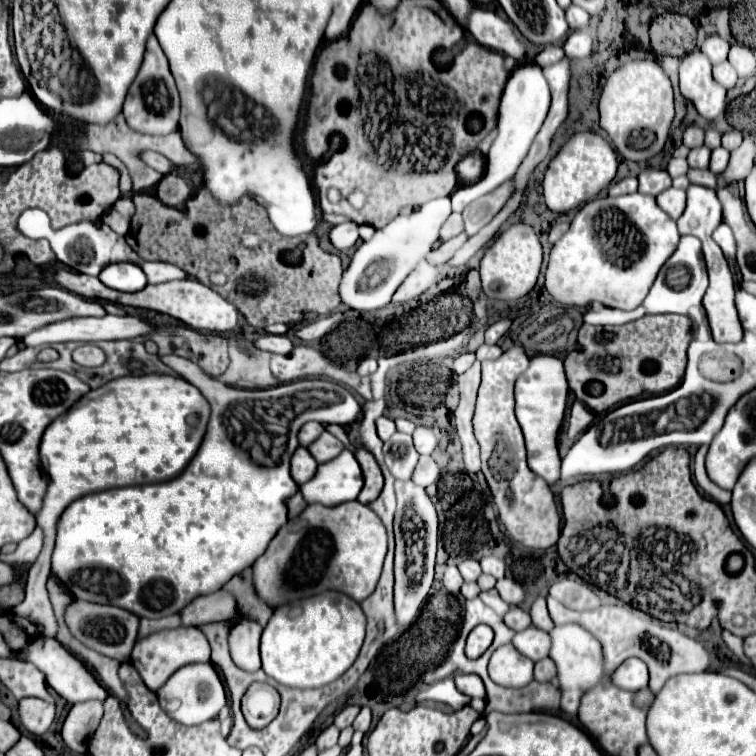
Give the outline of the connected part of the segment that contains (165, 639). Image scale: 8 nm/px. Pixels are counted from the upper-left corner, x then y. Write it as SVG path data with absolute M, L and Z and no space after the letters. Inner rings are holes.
M176 627L170 631L154 633L142 641L138 641L134 645L132 657L130 657L130 663L136 667L142 681L152 691L162 687L168 681L168 677L174 671L178 671L180 667L190 665L190 663L206 663L206 661L210 661L210 645L198 627Z

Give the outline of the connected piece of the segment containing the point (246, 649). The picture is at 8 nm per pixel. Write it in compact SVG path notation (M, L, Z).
M240 621L230 633L230 655L240 669L260 671L260 633L262 627L252 621Z

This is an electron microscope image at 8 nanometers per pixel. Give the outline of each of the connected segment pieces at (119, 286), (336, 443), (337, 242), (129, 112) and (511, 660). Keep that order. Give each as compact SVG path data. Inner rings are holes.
M112 263L100 273L100 281L116 291L138 291L148 285L144 271L134 263Z
M324 431L310 447L308 451L312 453L312 457L318 463L326 463L330 459L334 459L336 455L340 455L340 451L344 451L344 443L340 439L336 439L334 435L330 435L328 431Z
M346 221L346 223L332 227L330 241L338 251L348 251L358 241L358 225L352 221Z
M150 35L150 39L148 39L144 63L142 63L134 83L130 85L128 95L126 95L124 117L132 129L136 129L140 133L148 133L148 135L168 135L168 133L178 129L180 95L178 95L174 77L168 69L168 59L166 59L166 55L164 55L164 51L158 45L158 39L154 35Z
M514 645L498 647L488 663L488 673L494 683L502 687L524 687L532 681L534 663L516 651Z

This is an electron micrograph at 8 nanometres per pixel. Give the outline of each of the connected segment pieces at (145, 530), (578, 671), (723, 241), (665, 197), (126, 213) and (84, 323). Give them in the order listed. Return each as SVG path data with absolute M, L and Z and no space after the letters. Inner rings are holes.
M162 355L160 359L194 387L198 387L212 407L208 431L198 453L188 463L188 467L170 481L116 487L76 499L60 517L56 547L52 555L52 575L72 597L92 603L116 605L148 619L178 613L194 597L220 591L232 575L250 567L256 557L264 553L276 531L288 519L284 501L298 491L298 485L290 475L290 457L298 447L300 427L308 421L318 421L322 425L338 423L346 427L358 421L362 413L362 407L354 395L328 379L300 379L270 389L250 391L228 387L212 379L210 375L202 373L198 365L184 357Z
M572 623L556 625L550 631L550 639L552 639L550 659L558 667L558 681L562 687L562 711L566 711L570 717L576 717L578 707L580 707L580 697L604 677L602 649L600 649L600 643L592 637L592 633L584 631L580 625L572 625Z
M720 225L714 233L712 233L712 239L722 247L726 259L728 259L728 265L736 277L736 287L738 287L738 265L736 265L736 241L734 241L734 235L732 235L732 229L728 229L728 225Z
M670 187L670 189L662 191L656 197L656 201L672 219L678 219L684 213L684 207L686 207L686 191Z
M122 195L122 197L114 203L114 209L116 209L126 221L130 221L130 219L134 217L134 211L136 211L134 201L130 199L130 195Z
M72 317L64 321L56 321L52 325L44 325L44 329L36 329L28 333L22 343L28 347L36 345L52 345L60 341L102 341L102 339L134 339L140 335L152 333L154 327L144 323L138 317Z

